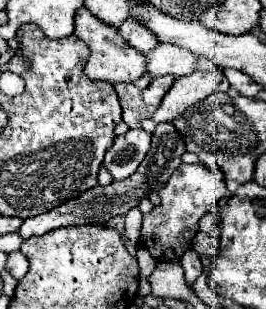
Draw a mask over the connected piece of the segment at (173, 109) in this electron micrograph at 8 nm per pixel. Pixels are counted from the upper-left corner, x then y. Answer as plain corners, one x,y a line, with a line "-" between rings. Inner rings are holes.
215,65
207,71
193,71
185,77
177,77
171,89
167,91
167,95
163,97
161,105
151,115
151,119
155,119
155,123
173,121
185,109
215,93
221,79
223,79
223,71

